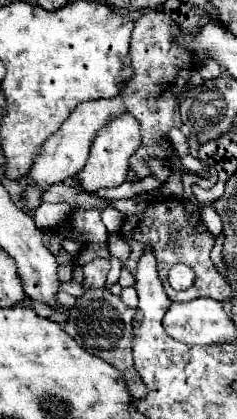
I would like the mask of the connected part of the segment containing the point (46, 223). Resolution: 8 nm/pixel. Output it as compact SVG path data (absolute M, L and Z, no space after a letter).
M65 202L60 204L42 203L34 213L36 227L42 232L52 229L61 224L71 211L71 207Z

